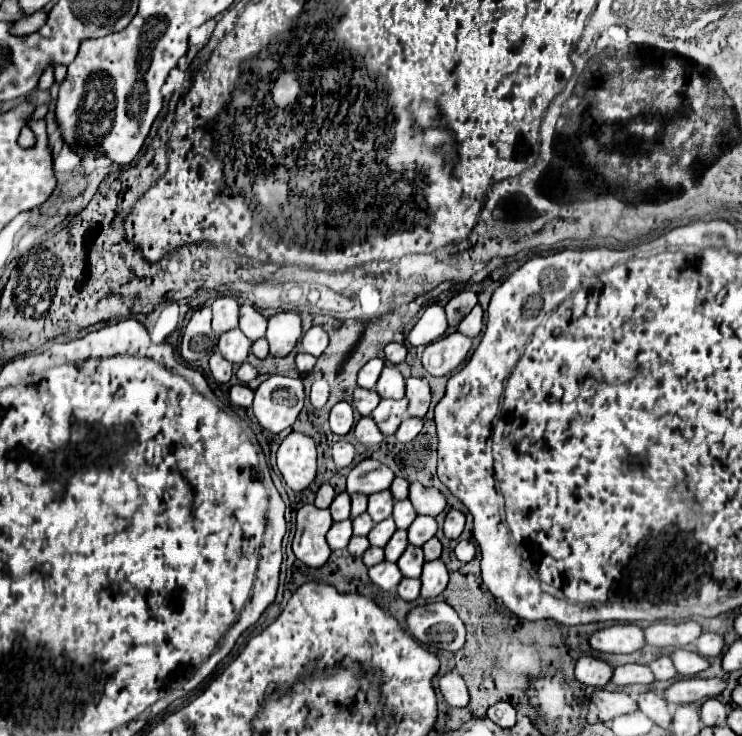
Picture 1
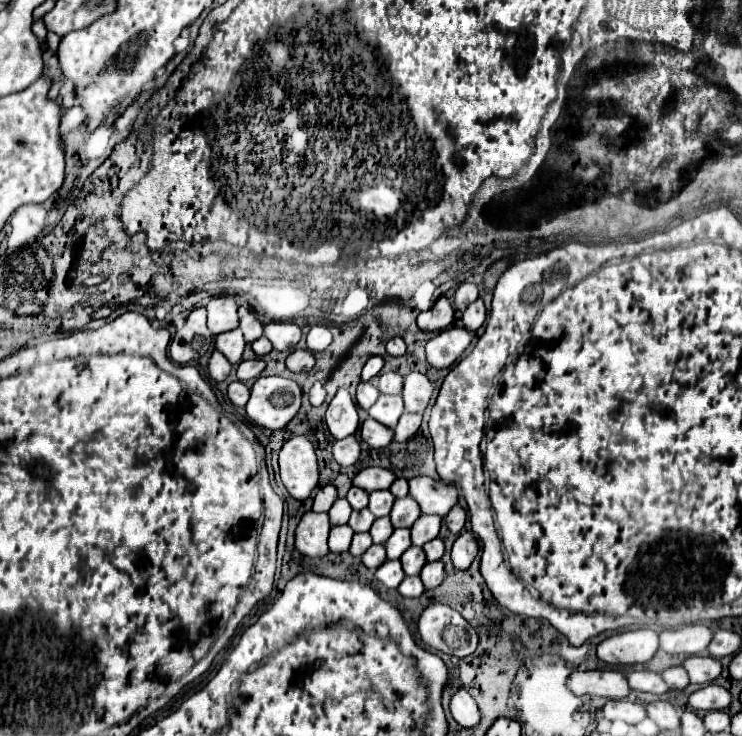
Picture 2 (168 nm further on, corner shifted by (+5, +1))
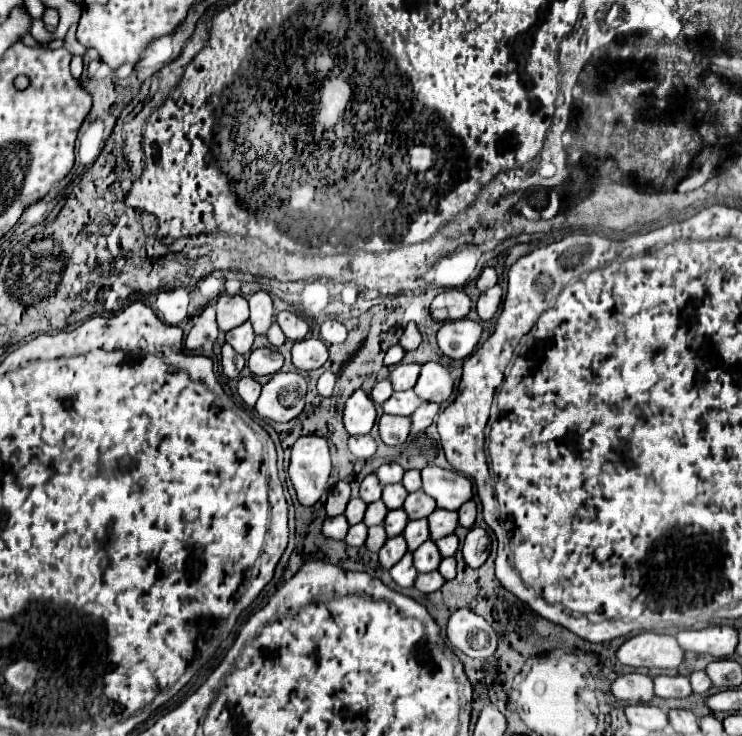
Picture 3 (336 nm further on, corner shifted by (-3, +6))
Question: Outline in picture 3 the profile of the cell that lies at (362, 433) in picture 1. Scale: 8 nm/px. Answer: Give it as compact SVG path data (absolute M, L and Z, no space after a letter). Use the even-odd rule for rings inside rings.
M383 414L379 418L379 434L381 434L381 440L387 446L397 446L397 444L401 444L401 442L407 440L409 426L411 426L411 420L409 418Z

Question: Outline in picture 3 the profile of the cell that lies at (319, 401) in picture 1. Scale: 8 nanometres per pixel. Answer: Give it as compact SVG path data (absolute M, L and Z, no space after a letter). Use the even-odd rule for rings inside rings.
M323 372L319 382L317 382L317 390L323 398L329 398L331 392L333 392L333 386L335 386L335 374L333 372Z

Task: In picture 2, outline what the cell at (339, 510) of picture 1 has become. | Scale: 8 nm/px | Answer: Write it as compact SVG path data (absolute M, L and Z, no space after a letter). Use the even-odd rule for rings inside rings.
M337 499L335 505L331 507L329 511L329 517L331 517L331 523L333 525L345 525L349 521L349 515L351 515L351 505L347 499Z

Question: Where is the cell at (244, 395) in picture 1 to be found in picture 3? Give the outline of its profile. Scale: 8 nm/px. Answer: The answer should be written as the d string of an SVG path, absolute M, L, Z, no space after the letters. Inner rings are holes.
M241 378L239 384L237 384L237 392L247 406L255 406L255 402L261 394L261 384L253 378Z

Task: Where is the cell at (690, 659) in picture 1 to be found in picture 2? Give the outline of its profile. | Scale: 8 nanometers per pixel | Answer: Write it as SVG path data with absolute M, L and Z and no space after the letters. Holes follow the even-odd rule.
M709 655L687 657L683 667L687 669L687 673L691 677L691 683L697 683L697 685L707 685L707 683L715 681L723 671L723 665Z

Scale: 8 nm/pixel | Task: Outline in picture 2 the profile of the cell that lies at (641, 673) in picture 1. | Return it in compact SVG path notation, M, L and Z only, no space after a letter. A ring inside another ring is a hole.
M633 671L631 675L627 675L627 679L631 683L631 689L635 691L649 691L655 695L663 695L669 691L663 677L653 671Z

